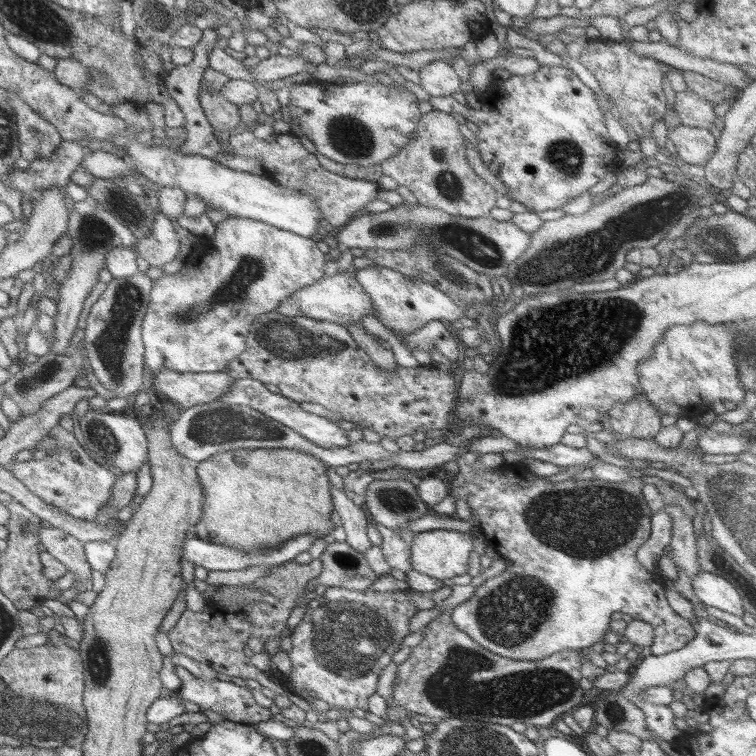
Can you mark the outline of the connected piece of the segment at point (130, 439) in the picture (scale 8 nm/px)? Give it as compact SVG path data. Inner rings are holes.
M89 409L76 420L72 432L78 442L88 451L89 457L99 465L114 471L117 476L126 473L136 473L147 459L147 436L143 424L134 416L106 410Z

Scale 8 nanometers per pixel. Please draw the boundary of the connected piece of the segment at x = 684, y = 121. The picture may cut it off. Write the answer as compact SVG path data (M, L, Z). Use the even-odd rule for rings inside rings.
M690 90L676 94L674 108L678 113L678 123L681 125L698 129L714 127L714 105Z

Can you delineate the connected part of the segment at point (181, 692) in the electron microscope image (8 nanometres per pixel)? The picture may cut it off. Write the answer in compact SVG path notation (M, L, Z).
M178 669L177 674L182 680L182 685L180 685L180 688L177 690L177 696L180 699L198 704L202 710L213 710L233 723L250 725L269 720L273 716L269 708L264 708L256 702L248 687L237 686L232 682L222 682L222 680L202 682L202 680L193 678L192 674L188 674L186 670L182 669Z

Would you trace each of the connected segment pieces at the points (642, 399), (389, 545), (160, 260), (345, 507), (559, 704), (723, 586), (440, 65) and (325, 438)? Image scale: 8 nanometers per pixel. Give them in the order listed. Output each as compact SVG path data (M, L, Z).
M643 394L631 398L629 402L615 404L609 412L612 430L624 438L653 438L661 429L661 417Z
M380 524L374 525L382 536L380 548L386 563L390 565L390 569L408 573L412 569L412 561L410 561L410 558L412 558L411 544L402 540L394 531Z
M158 212L151 233L135 242L137 256L144 258L150 267L162 267L174 260L181 245L179 234L174 227L166 215Z
M331 484L333 507L342 519L342 527L346 531L346 544L356 552L366 553L373 546L367 536L368 522L365 512L356 505L342 489Z
M444 610L440 613L436 619L431 620L425 627L425 637L420 641L418 645L412 648L412 653L408 656L408 659L404 660L403 664L398 665L398 672L396 674L396 679L394 685L398 685L393 689L393 698L387 703L387 715L384 719L387 721L386 724L392 724L400 717L408 717L407 712L414 712L414 714L424 714L428 718L432 719L432 724L438 724L443 718L460 718L464 720L472 721L482 721L490 724L499 724L502 726L512 726L516 722L524 722L524 724L533 726L551 726L552 722L557 720L560 716L563 716L566 712L571 713L573 709L580 707L582 703L582 697L584 696L584 691L580 688L579 683L581 678L580 664L582 664L581 656L579 655L583 650L563 650L562 652L557 652L556 654L551 654L548 658L543 658L542 660L532 660L532 661L522 661L516 662L516 660L503 658L498 656L485 648L482 648L479 644L476 644L466 634L462 632L457 626L454 626L453 620L451 619L451 614L449 610Z
M701 571L692 578L692 589L702 605L742 617L743 606L738 590L726 578Z
M430 62L418 71L420 86L432 96L448 97L461 92L462 81L456 74L451 62Z
M253 378L233 379L233 383L231 384L229 391L222 394L222 396L218 397L217 400L221 400L230 406L234 406L235 404L238 406L249 406L250 408L260 412L260 414L265 414L268 418L274 419L276 422L280 422L280 424L291 428L294 432L297 432L300 436L306 438L306 440L310 440L310 442L313 442L322 448L333 449L349 445L347 432L338 427L334 421L304 411L297 402L294 402L279 393L268 391L263 382L258 382Z

